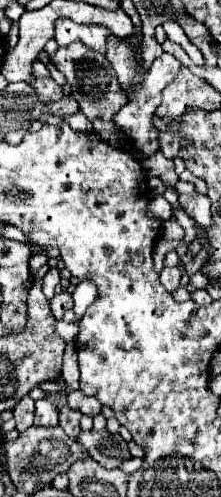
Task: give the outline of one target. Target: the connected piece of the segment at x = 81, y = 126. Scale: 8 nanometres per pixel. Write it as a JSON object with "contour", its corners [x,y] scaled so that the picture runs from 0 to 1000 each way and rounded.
{"contour":[[[348,225],[339,233],[294,233],[285,241],[294,241],[330,262],[348,262],[348,266],[403,266],[403,262],[412,262],[412,245],[403,245],[394,237],[376,237],[367,225]]]}

